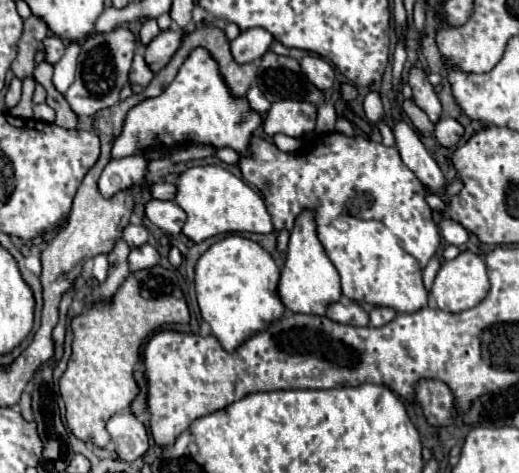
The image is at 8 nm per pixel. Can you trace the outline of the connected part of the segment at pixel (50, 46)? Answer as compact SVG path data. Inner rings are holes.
M55 35L47 37L43 41L43 47L47 51L47 63L51 63L51 65L55 65L63 57L63 53L65 53L65 43L59 37L55 37Z

